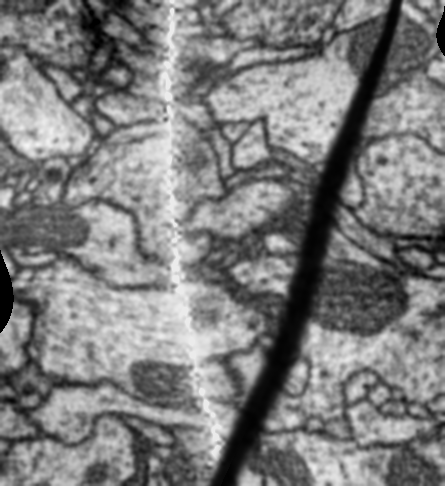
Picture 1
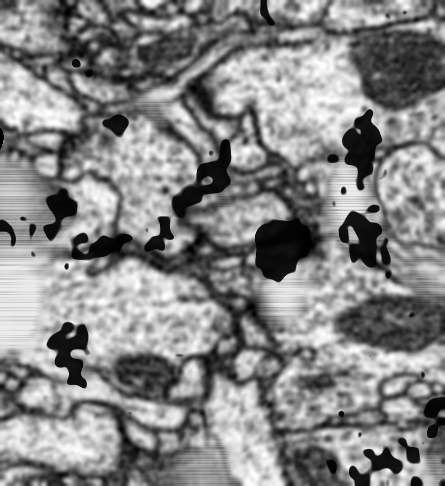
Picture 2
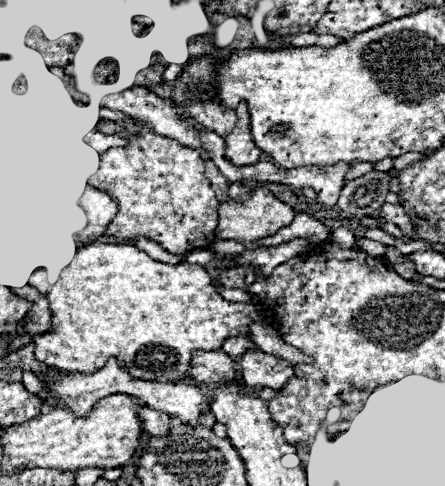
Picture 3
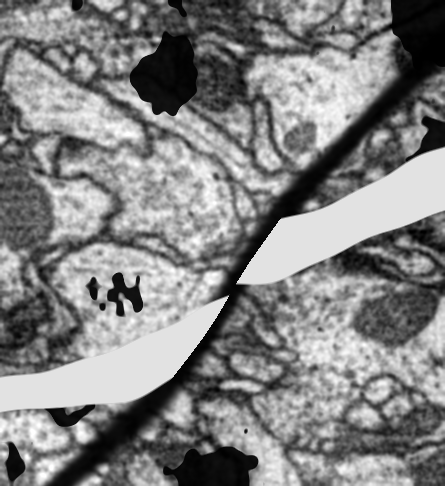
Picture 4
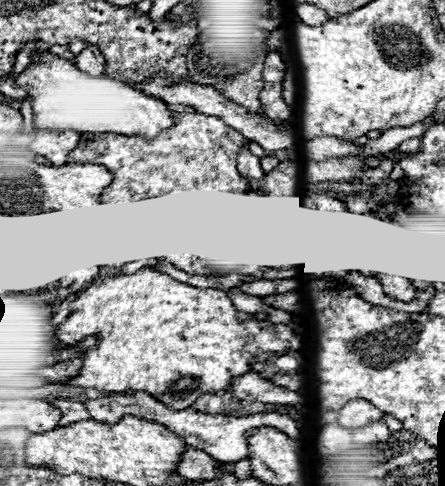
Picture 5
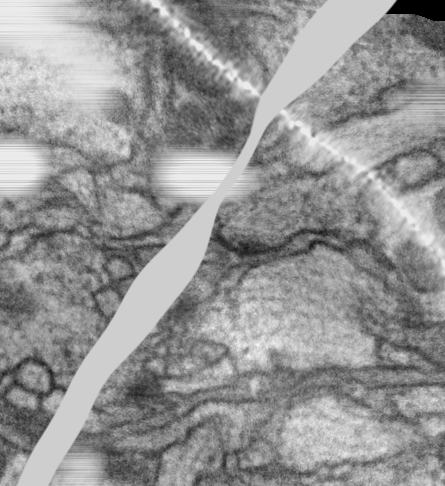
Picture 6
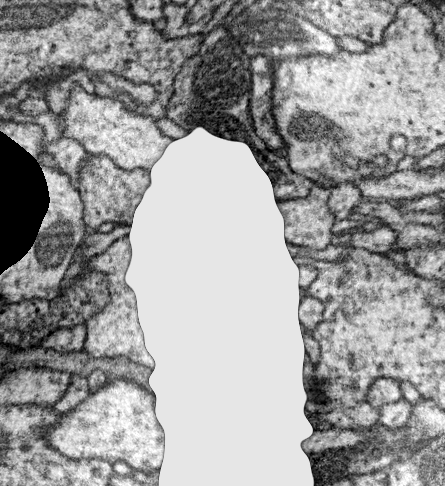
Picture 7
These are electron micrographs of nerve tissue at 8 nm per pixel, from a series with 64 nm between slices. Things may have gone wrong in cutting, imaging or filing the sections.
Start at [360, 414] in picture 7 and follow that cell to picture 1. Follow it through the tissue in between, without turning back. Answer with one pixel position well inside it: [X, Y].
[367, 425]

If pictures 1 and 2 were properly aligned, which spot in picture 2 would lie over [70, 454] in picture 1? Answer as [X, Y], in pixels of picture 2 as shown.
[36, 433]

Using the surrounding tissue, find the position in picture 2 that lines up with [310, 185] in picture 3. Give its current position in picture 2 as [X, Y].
[313, 184]

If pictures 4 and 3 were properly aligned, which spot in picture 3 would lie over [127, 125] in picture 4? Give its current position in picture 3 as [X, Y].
[121, 134]

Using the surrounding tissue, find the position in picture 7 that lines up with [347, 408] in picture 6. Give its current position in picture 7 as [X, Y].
[99, 402]

